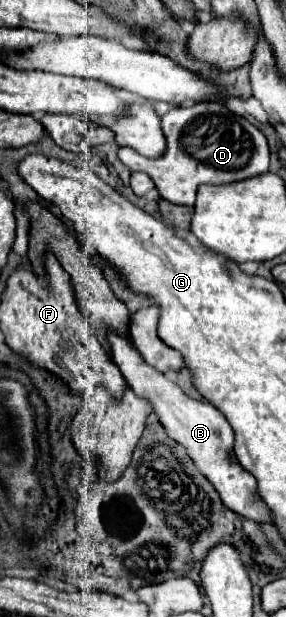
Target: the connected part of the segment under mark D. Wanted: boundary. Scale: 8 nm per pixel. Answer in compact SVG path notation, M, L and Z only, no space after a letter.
M205 102L205 104L193 104L189 108L185 106L173 106L163 118L161 118L161 128L167 140L167 150L159 158L145 158L137 154L131 148L119 148L117 158L131 170L131 172L145 172L151 176L155 182L161 198L173 202L173 204L183 204L183 206L193 206L195 204L195 190L199 184L229 184L229 182L239 182L247 180L259 174L265 174L269 168L269 146L265 136L243 116L237 116L229 112L227 108L215 104L215 102Z

